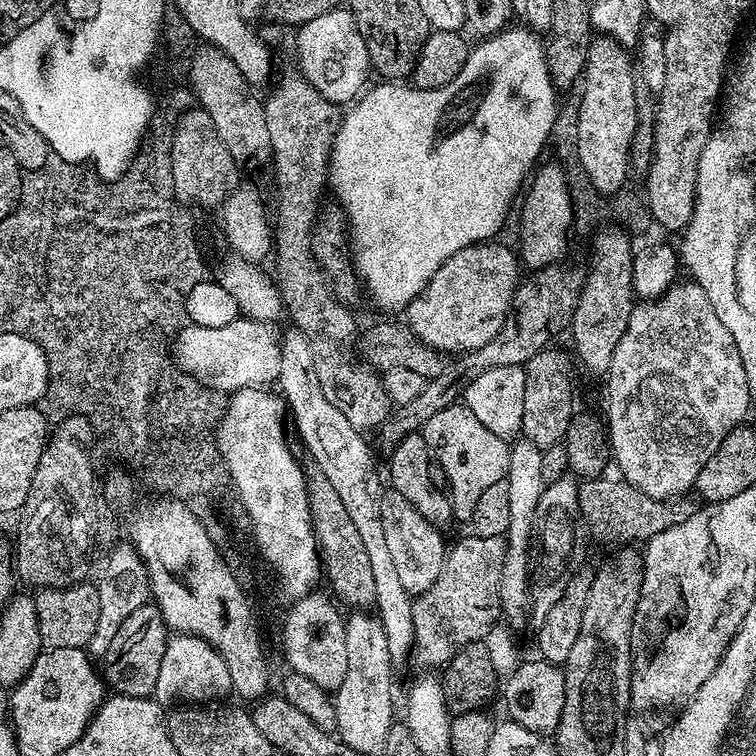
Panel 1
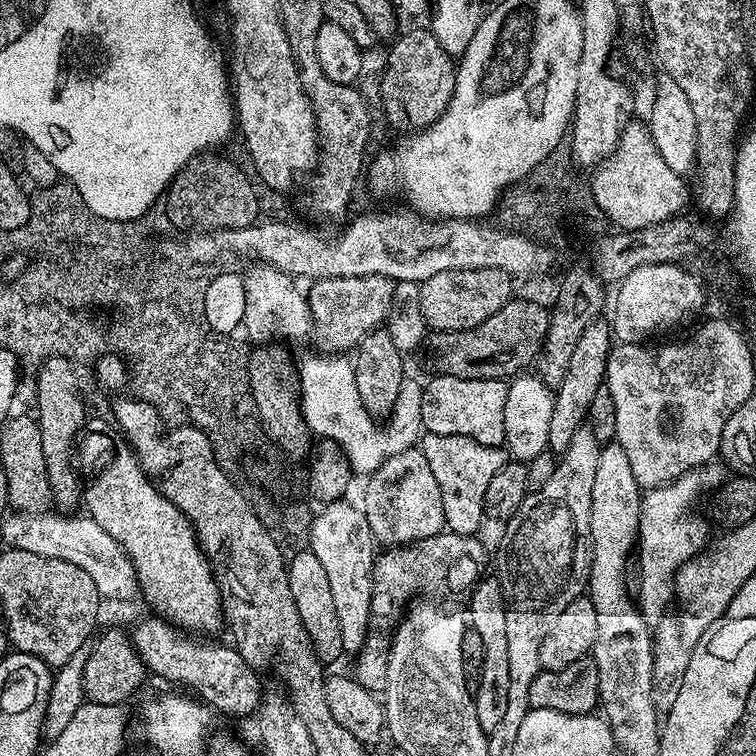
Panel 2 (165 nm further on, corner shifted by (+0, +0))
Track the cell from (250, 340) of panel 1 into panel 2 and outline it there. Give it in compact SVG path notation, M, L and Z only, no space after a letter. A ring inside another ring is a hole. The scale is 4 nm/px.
M351 276L315 281L307 289L314 337L328 354L344 354L387 321L391 310L393 281L384 276Z

